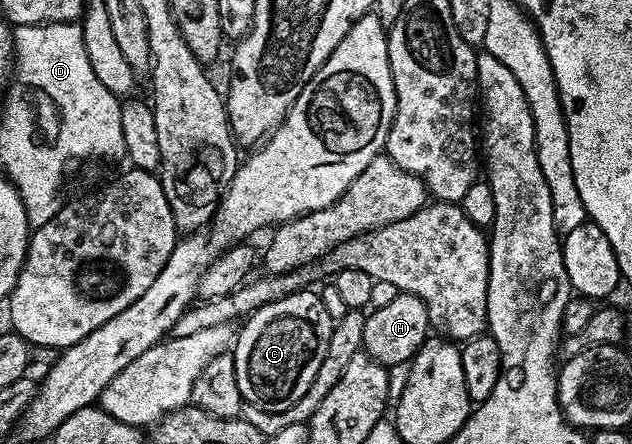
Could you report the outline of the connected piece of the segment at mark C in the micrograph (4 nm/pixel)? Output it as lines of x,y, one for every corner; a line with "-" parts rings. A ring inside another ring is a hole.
300,290
261,305
242,321
233,345
237,390
246,403
266,412
289,410
313,386
329,350
333,321
319,292

